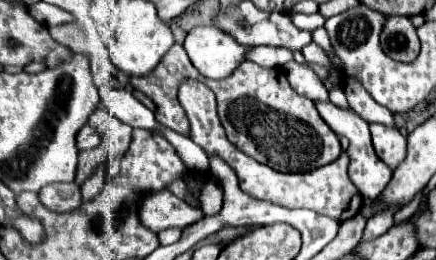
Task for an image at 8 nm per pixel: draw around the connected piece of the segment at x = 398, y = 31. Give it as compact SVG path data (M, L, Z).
M408 17L388 19L380 35L380 43L388 57L392 57L394 61L402 61L402 63L410 63L412 59L418 57L418 51L420 51L416 29L412 27Z

